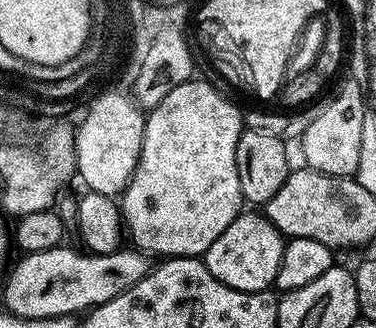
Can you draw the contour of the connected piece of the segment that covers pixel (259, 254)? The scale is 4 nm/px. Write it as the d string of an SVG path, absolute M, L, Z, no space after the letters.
M244 211L233 222L229 222L229 226L225 226L225 230L217 238L217 242L213 242L213 246L209 246L209 250L201 257L209 274L213 274L213 278L225 282L225 286L233 290L242 292L266 292L274 285L277 278L277 266L281 266L281 254L285 243L285 237L279 233L277 226L273 226L273 222L269 222L266 215L259 213L258 216L255 212L258 211Z

